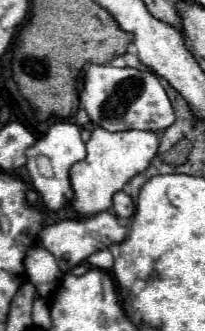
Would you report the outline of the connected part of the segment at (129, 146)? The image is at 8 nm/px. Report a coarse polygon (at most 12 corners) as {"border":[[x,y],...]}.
{"border":[[96,128],[70,168],[72,208],[94,216],[158,150],[146,130]]}

